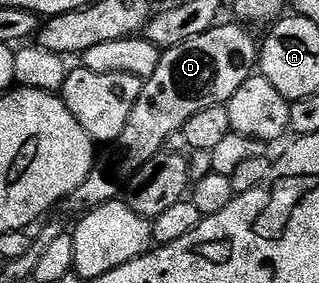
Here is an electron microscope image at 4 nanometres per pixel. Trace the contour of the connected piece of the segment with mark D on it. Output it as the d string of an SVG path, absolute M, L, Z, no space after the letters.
M217 23L205 35L197 35L193 39L185 39L185 43L177 43L177 47L165 49L160 52L157 71L149 75L141 87L141 96L137 98L137 103L133 106L133 112L129 114L129 123L125 123L125 131L119 138L111 142L98 154L95 166L89 171L89 179L77 187L63 202L61 209L74 215L88 213L90 209L101 207L105 203L116 200L126 190L127 181L149 163L158 153L164 152L167 140L171 136L178 134L197 111L205 111L205 107L214 105L226 105L241 91L241 87L253 76L257 69L260 46L257 44L255 37L250 28L244 27L239 23L230 23L223 25Z

